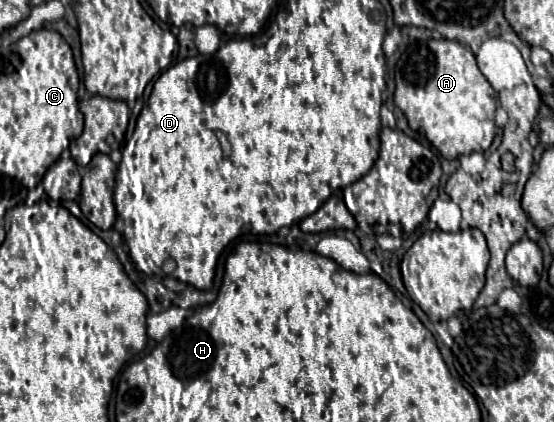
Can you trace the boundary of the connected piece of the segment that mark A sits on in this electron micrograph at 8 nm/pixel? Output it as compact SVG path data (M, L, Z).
M452 40L412 42L396 64L394 102L406 116L412 130L422 132L428 142L438 148L444 158L458 158L470 152L484 152L490 148L496 134L496 94L490 82L476 66L470 48Z

